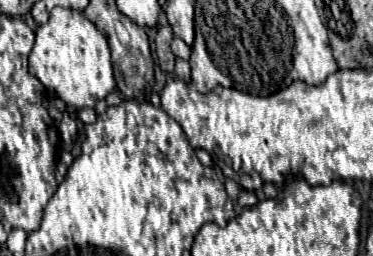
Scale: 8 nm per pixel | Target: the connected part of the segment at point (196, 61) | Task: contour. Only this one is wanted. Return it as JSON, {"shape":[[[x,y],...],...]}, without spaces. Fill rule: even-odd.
{"shape":[[[199,31],[195,35],[195,43],[191,47],[189,65],[191,65],[191,85],[199,93],[209,93],[217,85],[227,88],[233,86],[233,81],[213,65],[211,55],[207,53],[207,47],[205,47],[205,39]]]}

